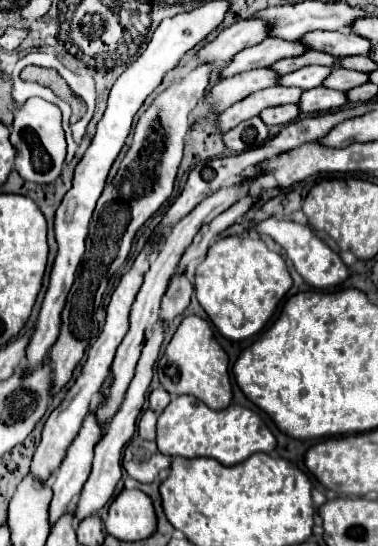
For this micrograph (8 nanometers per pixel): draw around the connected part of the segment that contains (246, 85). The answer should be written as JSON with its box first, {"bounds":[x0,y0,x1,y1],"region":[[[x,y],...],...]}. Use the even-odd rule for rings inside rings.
{"bounds":[195,68,281,120],"region":[[[257,68],[257,70],[247,70],[247,72],[221,80],[217,86],[211,88],[207,102],[203,102],[199,106],[199,110],[195,110],[195,120],[201,116],[207,116],[207,112],[211,112],[211,108],[215,108],[217,112],[223,112],[231,104],[247,98],[249,94],[253,94],[257,90],[277,86],[279,78],[281,78],[281,74],[275,72],[273,68]]]}

